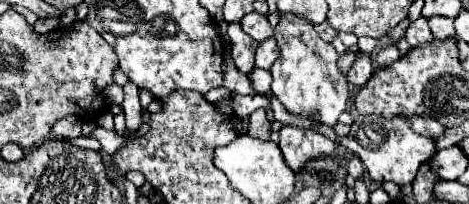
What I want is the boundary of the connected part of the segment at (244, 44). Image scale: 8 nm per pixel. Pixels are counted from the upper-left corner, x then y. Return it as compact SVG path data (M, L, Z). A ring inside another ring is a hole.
M234 22L228 26L228 38L230 38L232 58L234 58L236 68L248 74L254 68L254 52L256 52L258 42L250 40L250 36L242 30L240 22Z

